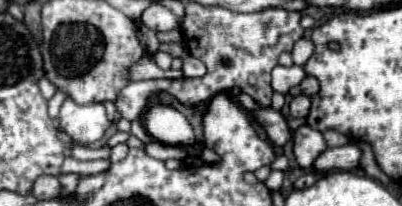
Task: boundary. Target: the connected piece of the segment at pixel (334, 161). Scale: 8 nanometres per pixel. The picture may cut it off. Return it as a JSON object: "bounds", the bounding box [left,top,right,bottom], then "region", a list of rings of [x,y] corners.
{"bounds":[312,144,360,172],"region":[[[354,144],[326,148],[312,164],[316,172],[330,172],[330,170],[344,170],[352,172],[360,166],[360,148]]]}

